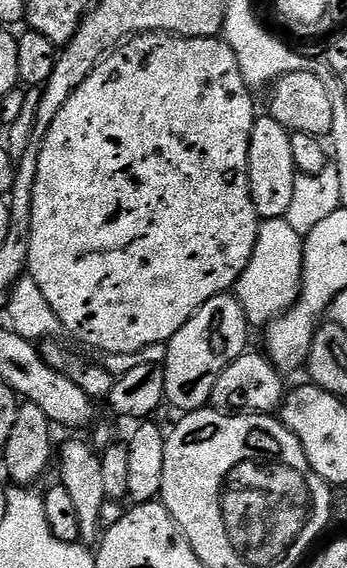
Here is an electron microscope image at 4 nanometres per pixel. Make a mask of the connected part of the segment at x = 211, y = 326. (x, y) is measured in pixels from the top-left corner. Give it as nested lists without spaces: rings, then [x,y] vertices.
[[[224,294],[209,298],[209,302],[205,302],[205,306],[201,306],[201,310],[197,310],[197,314],[193,314],[193,318],[189,318],[189,322],[185,322],[185,326],[181,326],[181,330],[177,330],[177,334],[173,334],[173,338],[166,343],[167,357],[161,365],[165,374],[166,403],[180,408],[178,411],[183,414],[198,412],[199,409],[208,407],[211,403],[213,386],[217,386],[219,375],[238,356],[242,356],[244,352],[248,351],[247,331],[249,331],[247,315],[243,307],[239,305],[238,296]]]

